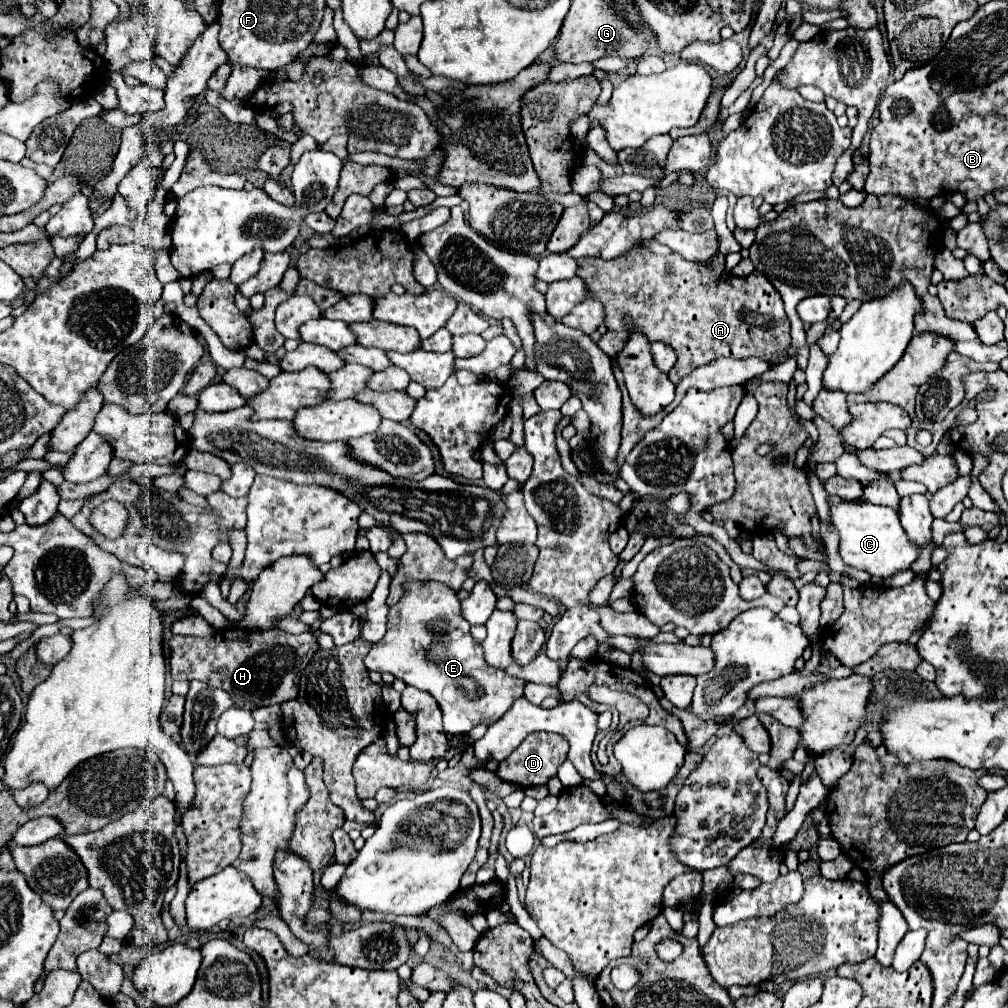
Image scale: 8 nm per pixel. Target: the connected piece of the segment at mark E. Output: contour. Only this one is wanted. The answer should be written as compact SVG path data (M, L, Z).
M439 582L407 584L407 596L399 604L389 608L387 634L383 636L383 640L371 646L369 654L365 656L365 666L373 672L389 672L395 678L405 680L405 684L429 692L437 700L443 712L443 728L447 734L461 734L461 732L469 732L477 724L489 726L497 722L511 708L515 698L523 694L523 686L525 686L525 680L513 678L503 670L485 664L483 648L473 642L469 624L461 616L461 600L457 598L455 590Z

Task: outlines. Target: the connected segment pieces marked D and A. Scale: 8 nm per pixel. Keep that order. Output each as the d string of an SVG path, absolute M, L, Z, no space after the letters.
M533 732L531 736L527 736L523 740L523 744L515 752L511 752L511 756L507 756L505 760L499 762L499 768L495 770L495 774L499 774L501 780L505 780L505 782L517 784L519 788L543 786L557 774L557 768L567 758L567 748L569 748L567 740L563 740L563 736L559 736L559 734Z
M631 248L631 252L625 252L615 260L579 258L577 264L579 264L577 276L587 284L585 298L589 300L597 298L605 308L607 334L603 334L601 340L597 342L599 348L607 356L617 356L617 352L623 348L627 340L627 332L621 320L623 316L631 316L633 322L649 338L649 342L665 342L675 350L677 362L675 362L675 368L669 372L669 378L673 384L677 384L683 376L687 376L697 366L703 366L721 356L731 356L731 358L757 356L773 364L785 354L789 346L789 320L783 310L783 300L779 292L759 270L743 278L727 276L723 280L721 274L725 272L725 264L721 254L717 254L709 266L697 266L695 262L687 262L679 254L657 256L647 248Z

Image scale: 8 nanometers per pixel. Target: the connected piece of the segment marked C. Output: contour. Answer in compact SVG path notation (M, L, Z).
M863 498L845 500L829 510L829 524L839 534L839 556L847 566L869 572L871 576L889 578L899 570L907 570L919 556L919 548L907 540L899 516L893 508L875 506Z

